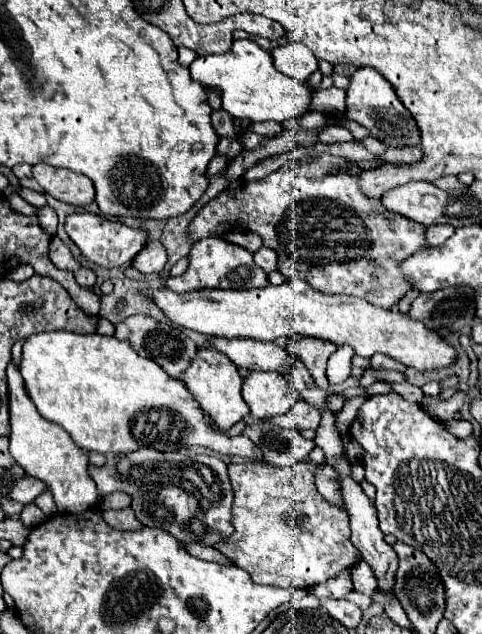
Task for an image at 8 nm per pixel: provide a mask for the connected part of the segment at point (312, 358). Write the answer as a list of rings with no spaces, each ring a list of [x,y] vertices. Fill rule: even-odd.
[[[302,336],[288,338],[288,352],[302,358],[302,362],[308,366],[312,378],[316,380],[316,384],[322,390],[326,390],[328,394],[332,394],[332,388],[326,380],[326,360],[336,348],[338,346],[334,346],[332,342],[318,340],[318,338],[302,338]]]

